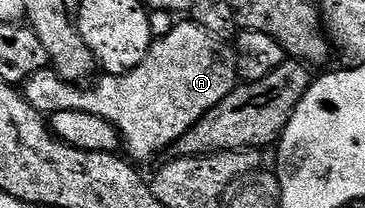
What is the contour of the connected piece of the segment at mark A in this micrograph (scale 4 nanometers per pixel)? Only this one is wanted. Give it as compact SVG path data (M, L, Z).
M178 21L166 37L151 42L144 61L136 69L123 75L103 74L95 87L69 83L54 70L47 69L26 80L24 98L43 117L65 111L100 117L117 129L124 151L126 147L125 154L139 164L146 163L161 151L169 152L174 142L184 137L200 117L216 109L237 87L234 51L225 43L196 22Z

